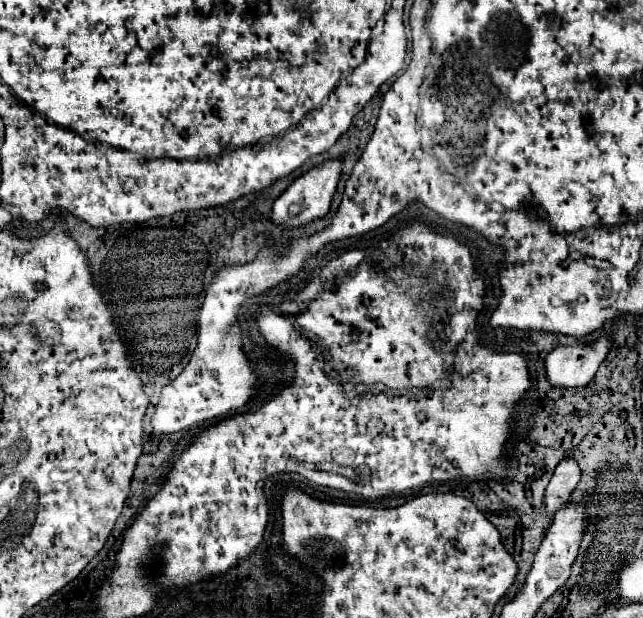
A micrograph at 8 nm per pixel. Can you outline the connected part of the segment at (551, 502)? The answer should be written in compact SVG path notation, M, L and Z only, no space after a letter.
M563 459L557 465L557 469L555 469L555 473L547 485L547 491L545 491L547 513L557 511L559 507L563 507L569 501L571 491L579 483L579 475L581 475L581 469L573 459Z

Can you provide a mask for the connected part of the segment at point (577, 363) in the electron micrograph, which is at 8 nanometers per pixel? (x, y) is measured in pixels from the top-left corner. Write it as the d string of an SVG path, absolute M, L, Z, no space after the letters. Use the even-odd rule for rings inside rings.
M601 337L593 345L559 345L545 357L545 375L551 387L585 387L603 363L611 341Z

